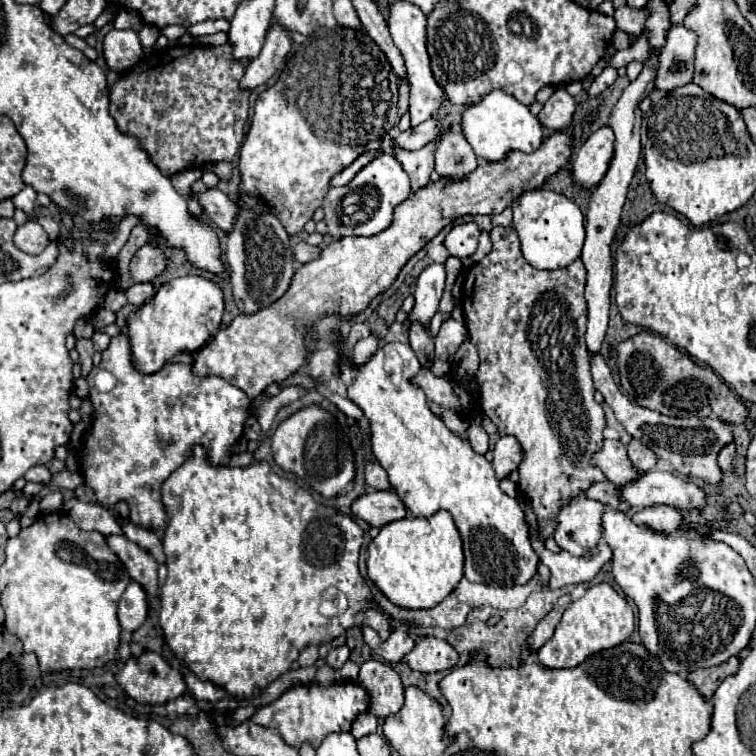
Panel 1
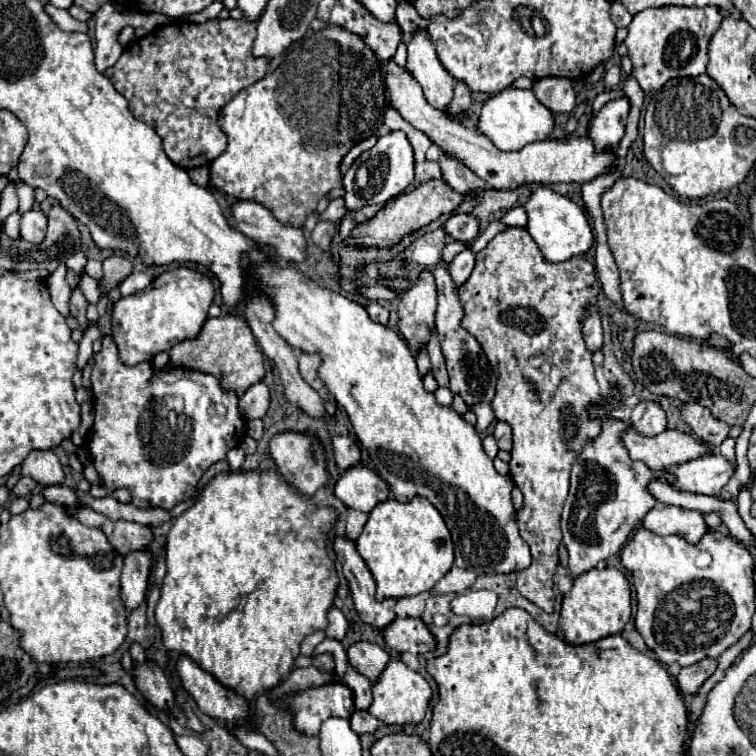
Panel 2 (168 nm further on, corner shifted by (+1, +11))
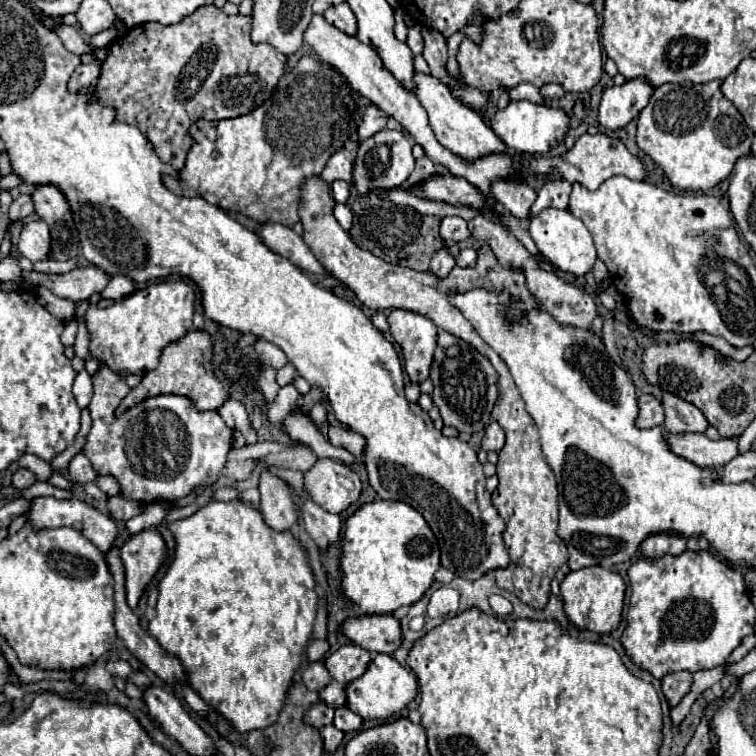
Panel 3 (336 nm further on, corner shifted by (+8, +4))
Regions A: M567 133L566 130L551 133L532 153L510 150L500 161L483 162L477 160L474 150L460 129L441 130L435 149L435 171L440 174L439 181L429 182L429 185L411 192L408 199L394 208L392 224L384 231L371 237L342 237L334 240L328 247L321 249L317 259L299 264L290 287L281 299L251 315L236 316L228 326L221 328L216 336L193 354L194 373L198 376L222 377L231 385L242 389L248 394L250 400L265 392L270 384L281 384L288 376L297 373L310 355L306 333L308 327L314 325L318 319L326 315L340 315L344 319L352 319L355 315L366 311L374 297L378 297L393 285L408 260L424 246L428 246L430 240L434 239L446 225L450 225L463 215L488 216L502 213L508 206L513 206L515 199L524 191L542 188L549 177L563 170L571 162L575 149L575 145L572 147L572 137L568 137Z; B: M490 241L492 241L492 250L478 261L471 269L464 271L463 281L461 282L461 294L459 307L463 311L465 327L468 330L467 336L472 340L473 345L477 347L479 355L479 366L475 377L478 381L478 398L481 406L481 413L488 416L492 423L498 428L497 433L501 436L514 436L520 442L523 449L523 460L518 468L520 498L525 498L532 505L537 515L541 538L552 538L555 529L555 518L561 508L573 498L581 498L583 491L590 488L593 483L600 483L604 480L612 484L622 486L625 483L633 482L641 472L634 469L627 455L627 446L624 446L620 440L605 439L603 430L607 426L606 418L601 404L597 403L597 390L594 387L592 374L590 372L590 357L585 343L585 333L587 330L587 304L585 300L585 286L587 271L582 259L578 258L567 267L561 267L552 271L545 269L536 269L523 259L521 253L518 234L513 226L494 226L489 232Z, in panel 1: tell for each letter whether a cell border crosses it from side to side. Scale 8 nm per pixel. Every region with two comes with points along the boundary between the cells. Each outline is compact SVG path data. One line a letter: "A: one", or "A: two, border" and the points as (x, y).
A: two, border (479, 161), (475, 168), (461, 179), (440, 178)
B: two, border (604, 438), (601, 445), (589, 457), (589, 463), (595, 466), (606, 479)

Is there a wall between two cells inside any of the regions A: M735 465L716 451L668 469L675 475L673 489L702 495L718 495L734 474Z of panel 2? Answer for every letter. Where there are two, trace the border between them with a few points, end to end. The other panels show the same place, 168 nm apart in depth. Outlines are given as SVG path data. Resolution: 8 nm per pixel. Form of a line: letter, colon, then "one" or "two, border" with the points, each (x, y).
A: one

